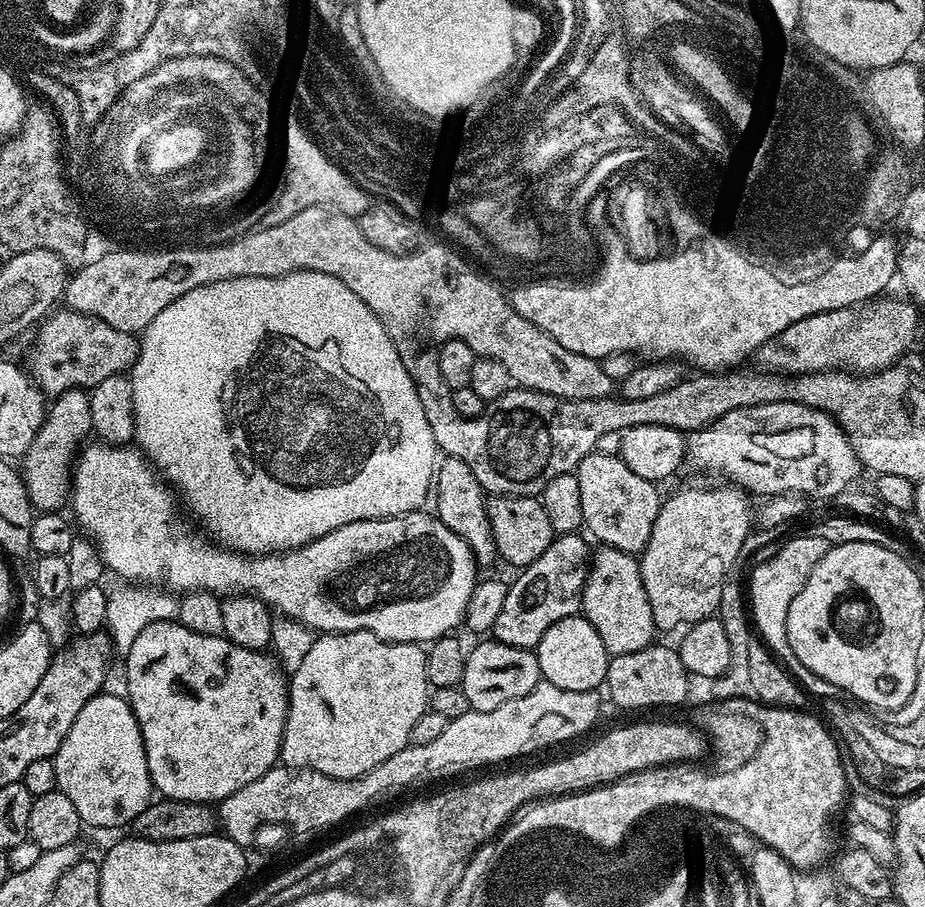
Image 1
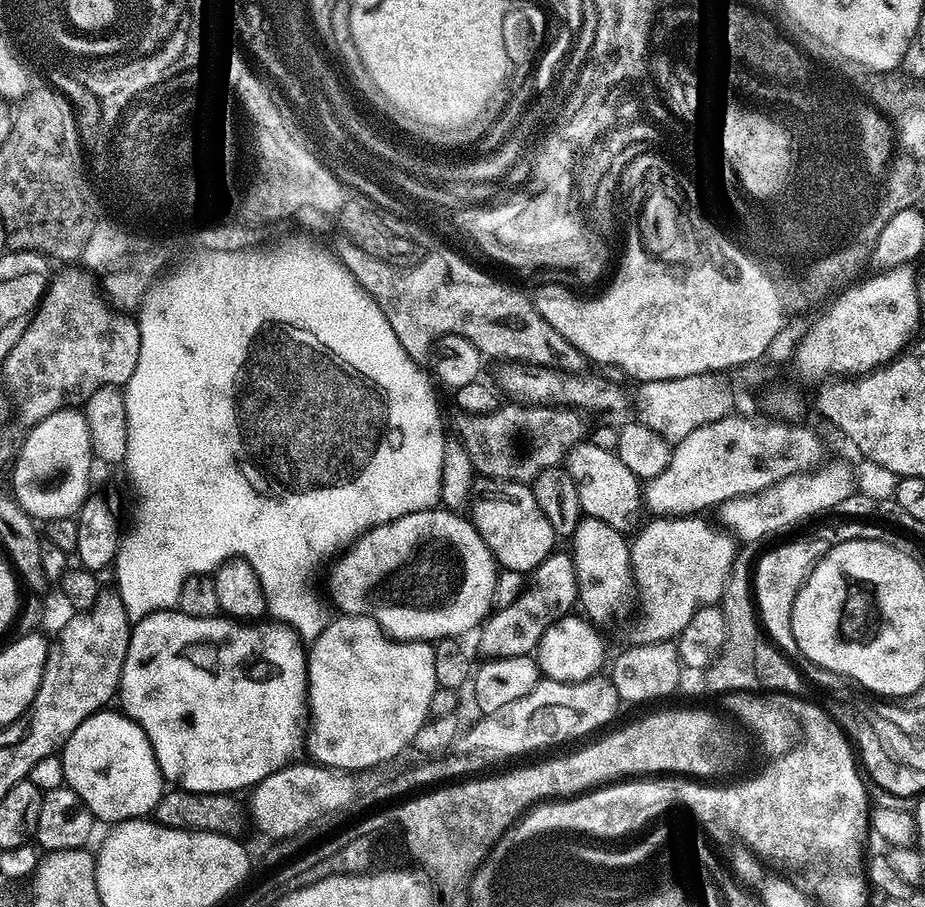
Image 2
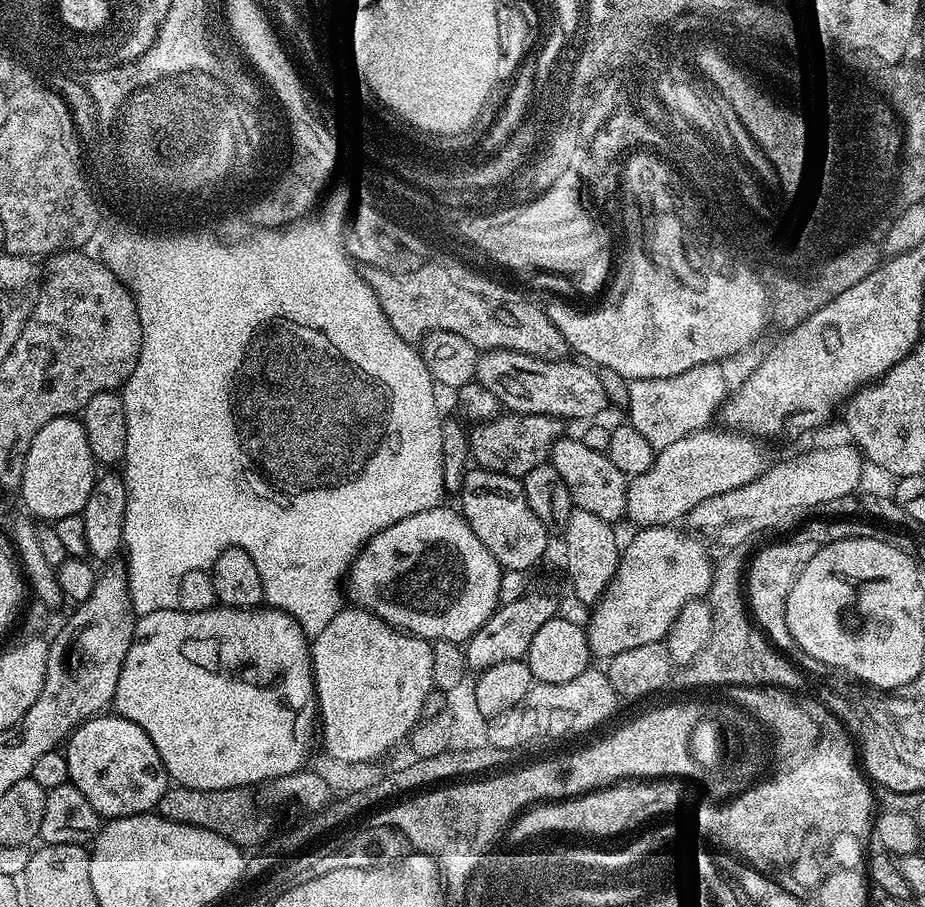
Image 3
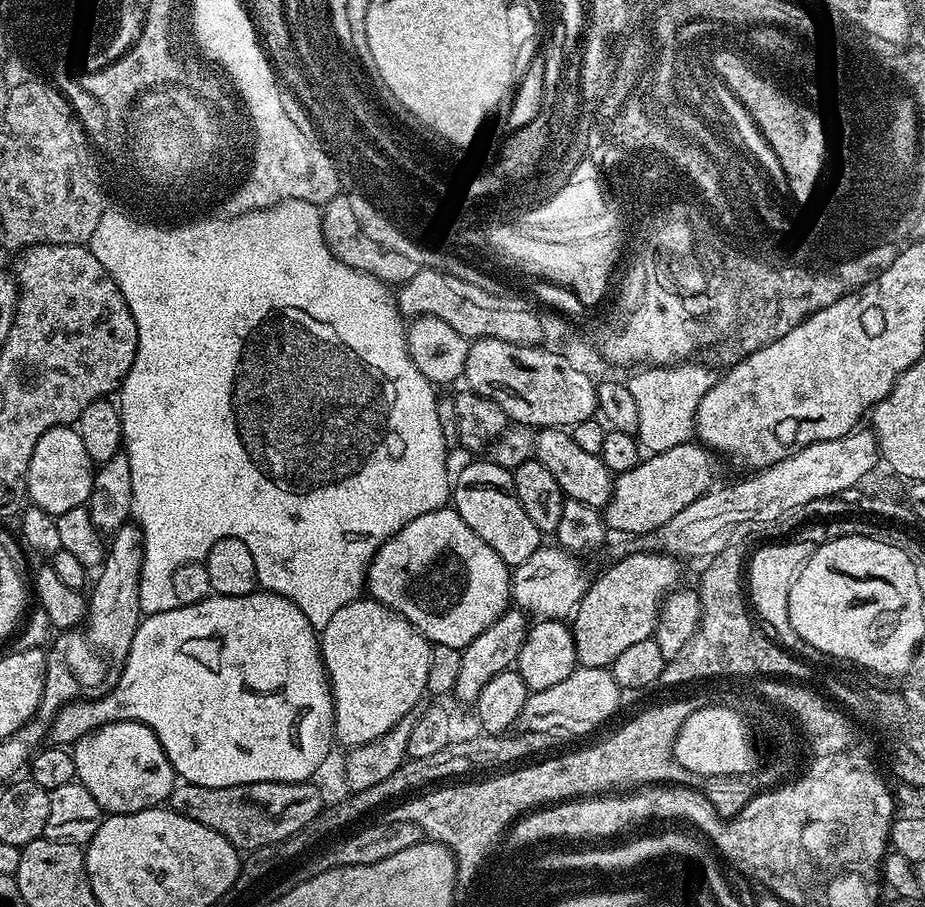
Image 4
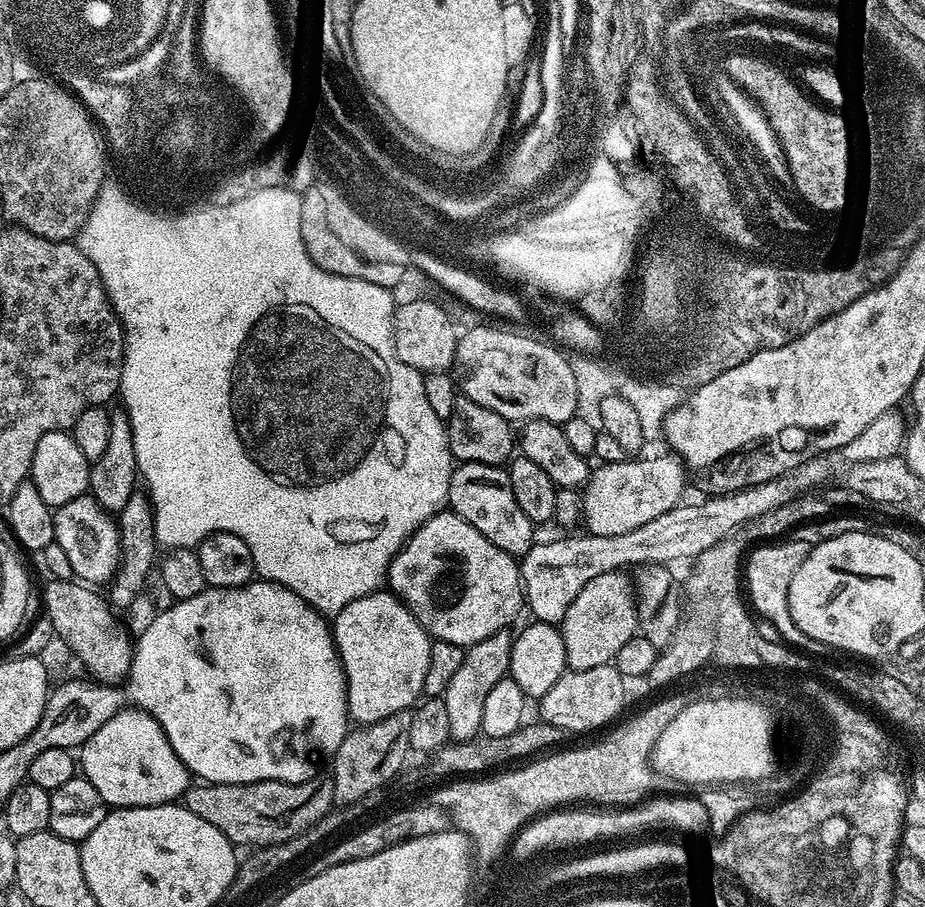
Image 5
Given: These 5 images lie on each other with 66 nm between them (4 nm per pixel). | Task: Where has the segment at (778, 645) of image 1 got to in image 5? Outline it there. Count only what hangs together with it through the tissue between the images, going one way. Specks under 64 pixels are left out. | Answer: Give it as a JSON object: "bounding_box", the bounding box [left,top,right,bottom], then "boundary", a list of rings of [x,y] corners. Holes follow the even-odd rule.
{"bounding_box":[742,538,813,650],"boundary":[[[784,538],[779,542],[761,543],[747,553],[746,563],[742,568],[742,580],[746,585],[747,599],[750,604],[750,599],[752,599],[752,604],[756,607],[756,610],[754,609],[755,615],[760,620],[761,618],[769,620],[780,631],[778,636],[781,641],[803,650],[813,641],[806,634],[802,634],[802,630],[798,630],[798,626],[794,626],[794,618],[790,618],[790,606],[788,605],[790,578],[794,578],[794,570],[798,570],[801,559],[802,545],[795,538]]]}

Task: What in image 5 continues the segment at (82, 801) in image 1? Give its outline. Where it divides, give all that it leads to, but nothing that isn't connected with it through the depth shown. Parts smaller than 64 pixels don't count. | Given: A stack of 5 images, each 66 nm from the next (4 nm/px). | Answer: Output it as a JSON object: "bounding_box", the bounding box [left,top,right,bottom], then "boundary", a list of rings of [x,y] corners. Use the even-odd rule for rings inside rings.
{"bounding_box":[78,706,190,808],"boundary":[[[125,706],[106,721],[78,752],[78,768],[84,779],[102,794],[105,805],[113,808],[145,808],[162,806],[179,801],[190,787],[190,773],[183,762],[174,754],[162,726],[149,712],[142,712],[135,706]]]}

